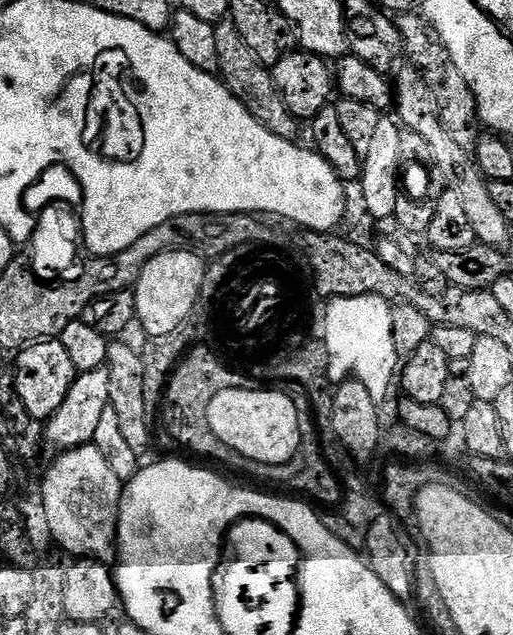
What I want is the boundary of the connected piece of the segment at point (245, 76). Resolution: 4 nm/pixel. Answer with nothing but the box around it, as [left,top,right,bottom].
[215,18,300,141]

